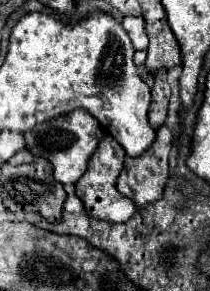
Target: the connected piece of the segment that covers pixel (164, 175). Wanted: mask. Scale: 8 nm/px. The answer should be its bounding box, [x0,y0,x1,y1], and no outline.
[117,126,173,208]

